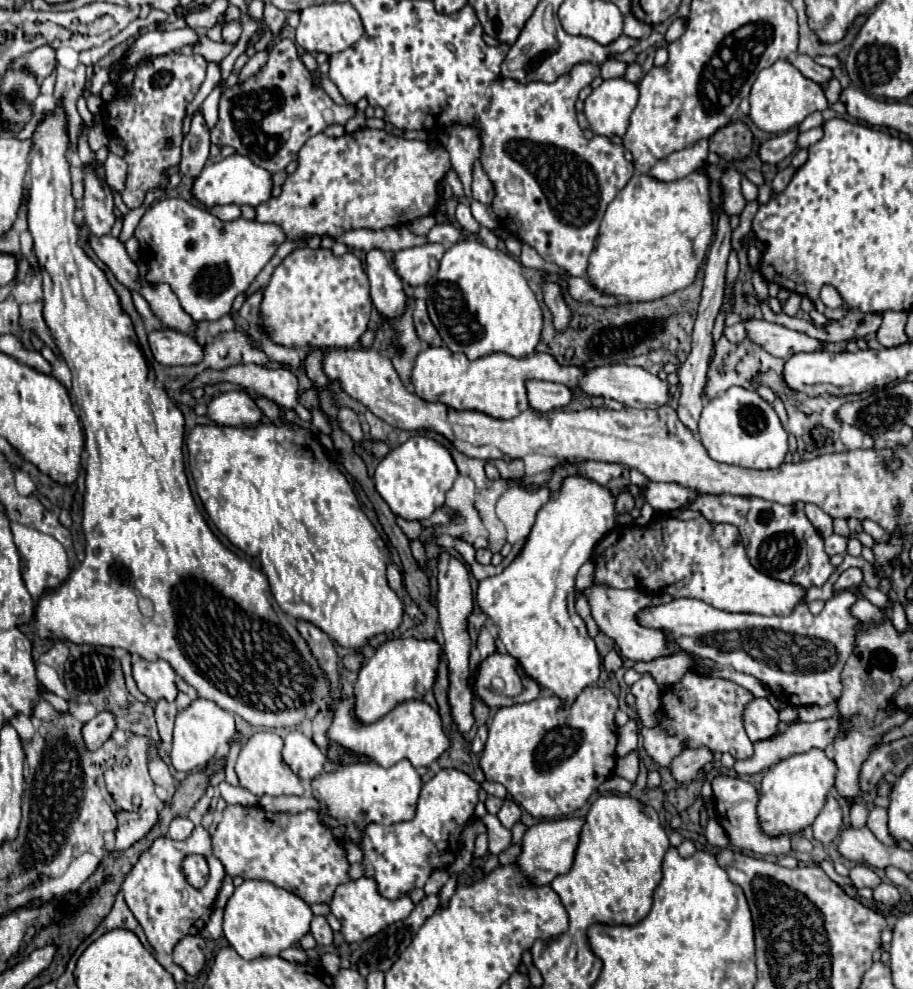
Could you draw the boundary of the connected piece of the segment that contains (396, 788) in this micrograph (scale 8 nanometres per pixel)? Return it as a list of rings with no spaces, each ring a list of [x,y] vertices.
[[[402,760],[392,768],[382,768],[376,762],[358,762],[338,766],[334,772],[322,772],[310,780],[310,786],[318,792],[318,802],[330,818],[352,824],[382,822],[384,826],[390,826],[414,818],[422,780],[408,760]]]

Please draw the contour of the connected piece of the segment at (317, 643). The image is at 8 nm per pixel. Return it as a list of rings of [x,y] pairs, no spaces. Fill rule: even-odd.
[[[296,620],[296,628],[302,634],[302,638],[308,642],[312,654],[318,658],[322,670],[326,672],[330,684],[334,686],[332,694],[338,698],[340,696],[340,690],[338,690],[338,686],[340,686],[338,684],[338,656],[336,656],[332,638],[326,632],[322,632],[318,626],[314,626],[312,622],[306,622],[306,620]]]

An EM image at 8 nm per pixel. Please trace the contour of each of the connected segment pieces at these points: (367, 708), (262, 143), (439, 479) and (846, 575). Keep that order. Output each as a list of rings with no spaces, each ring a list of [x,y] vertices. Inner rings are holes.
[[[394,638],[394,640],[384,642],[376,650],[376,654],[360,668],[358,682],[354,686],[356,718],[364,724],[370,724],[382,718],[400,702],[420,700],[426,694],[426,690],[434,686],[440,654],[442,654],[442,646],[436,640]]]
[[[284,38],[270,48],[268,62],[258,74],[254,74],[244,84],[222,92],[220,120],[210,130],[210,138],[214,144],[232,146],[238,154],[248,156],[254,164],[258,164],[270,172],[280,172],[288,166],[288,162],[296,160],[300,148],[304,146],[304,142],[310,136],[320,134],[320,132],[324,132],[324,128],[328,128],[328,116],[334,116],[334,124],[346,124],[354,114],[356,114],[354,106],[336,106],[324,90],[316,90],[312,86],[312,76],[308,74],[308,68],[300,62],[294,42]]]
[[[412,436],[380,460],[374,472],[374,486],[396,516],[404,520],[426,520],[436,508],[444,506],[444,494],[456,478],[456,464],[442,444],[426,436]]]
[[[848,568],[846,572],[842,572],[838,576],[838,580],[834,582],[832,590],[834,592],[842,592],[842,590],[854,590],[856,586],[860,586],[862,582],[862,572],[858,568]]]

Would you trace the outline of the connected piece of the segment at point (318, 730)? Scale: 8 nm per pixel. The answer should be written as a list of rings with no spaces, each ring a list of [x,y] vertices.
[[[320,712],[320,714],[312,720],[312,732],[314,732],[312,740],[314,740],[318,746],[324,746],[324,744],[328,742],[326,730],[328,730],[330,722],[332,722],[332,714],[330,714],[330,712]]]

